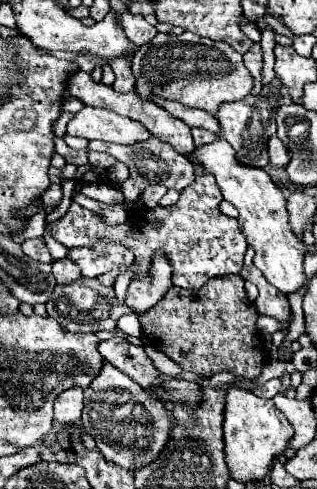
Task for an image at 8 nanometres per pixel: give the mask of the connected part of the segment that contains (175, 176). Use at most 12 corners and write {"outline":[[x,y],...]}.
{"outline":[[151,135],[149,141],[111,145],[91,141],[127,165],[121,183],[125,201],[149,185],[189,187],[195,179],[191,161]]}

